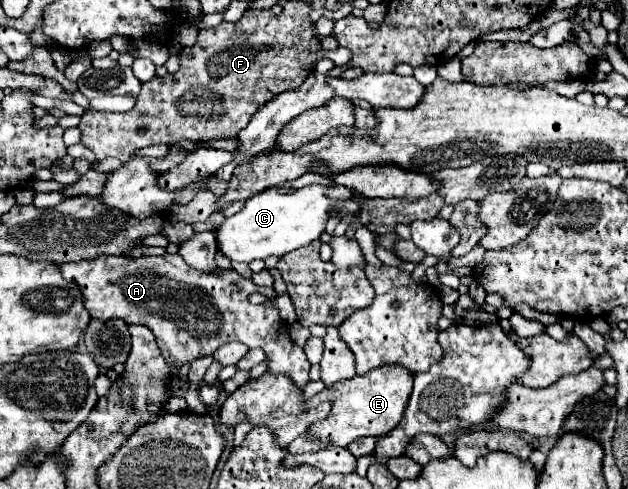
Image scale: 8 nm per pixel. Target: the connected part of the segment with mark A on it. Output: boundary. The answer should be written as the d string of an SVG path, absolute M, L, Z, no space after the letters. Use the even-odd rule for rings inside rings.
M162 254L162 256L140 256L140 258L126 258L126 256L98 256L94 260L80 260L80 262L66 262L58 266L62 276L74 284L80 286L84 308L88 314L96 320L110 320L120 318L126 324L144 324L148 326L158 342L158 348L164 356L164 360L180 368L188 362L194 362L202 356L212 356L220 346L228 342L242 342L250 348L258 346L264 350L268 360L268 372L272 374L284 374L288 376L300 390L306 386L310 362L304 354L304 350L292 342L288 334L286 322L282 322L278 308L276 308L276 292L274 288L262 288L256 286L252 280L242 278L236 270L222 270L222 274L206 274L200 270L190 268L180 254ZM252 292L264 294L268 300L266 304L252 306L248 302L248 296Z

